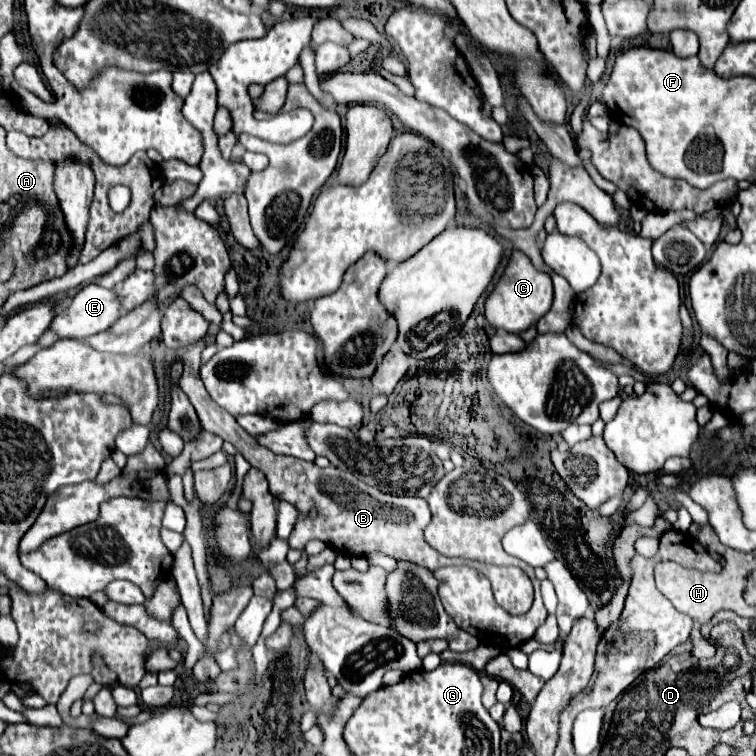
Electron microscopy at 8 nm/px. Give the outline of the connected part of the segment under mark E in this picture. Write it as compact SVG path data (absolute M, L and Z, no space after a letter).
M88 283L78 289L70 307L66 307L62 313L58 313L50 327L56 331L56 335L60 339L86 339L94 333L102 333L108 327L112 327L120 319L120 315L122 315L122 303L120 303L116 291Z

